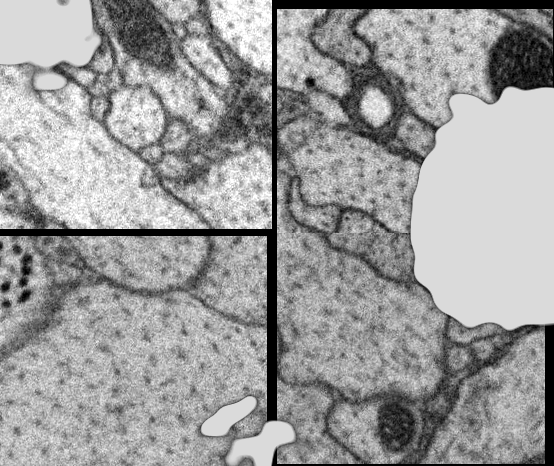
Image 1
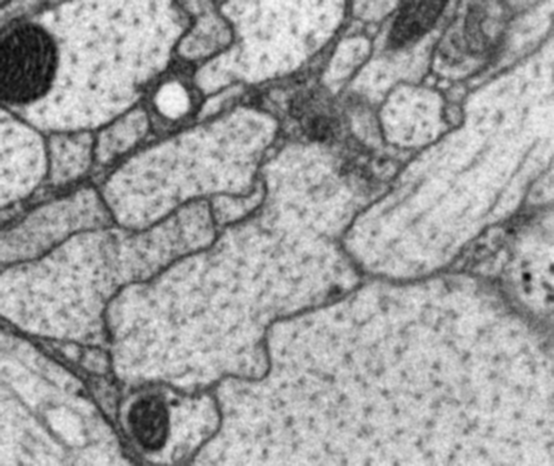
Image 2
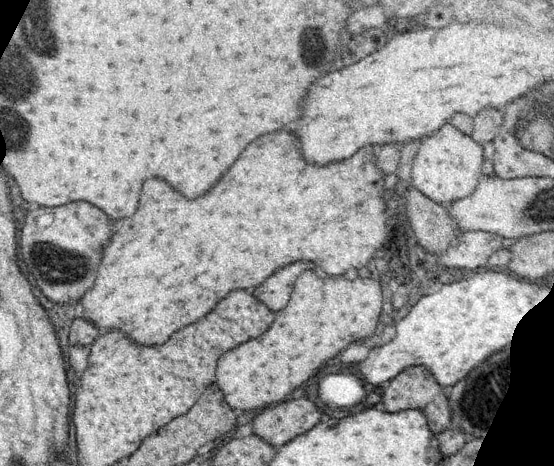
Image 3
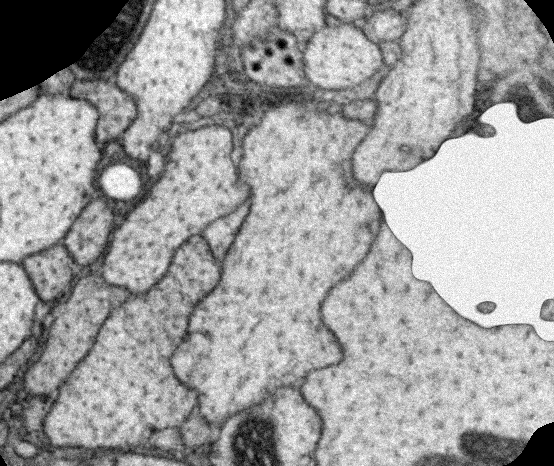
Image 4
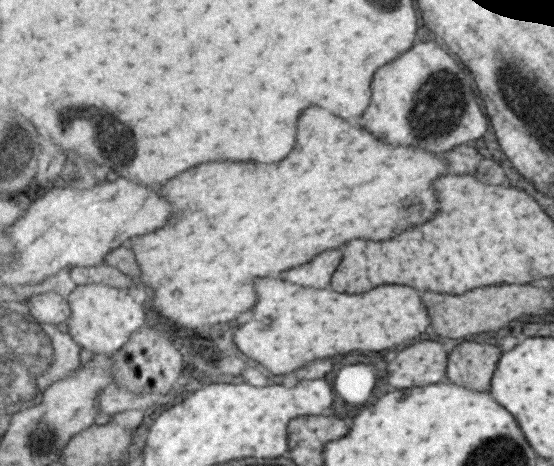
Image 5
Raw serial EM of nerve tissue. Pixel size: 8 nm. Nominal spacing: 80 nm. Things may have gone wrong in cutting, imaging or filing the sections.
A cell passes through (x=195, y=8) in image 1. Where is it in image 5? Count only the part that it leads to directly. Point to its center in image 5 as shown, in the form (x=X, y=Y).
(x=88, y=451)

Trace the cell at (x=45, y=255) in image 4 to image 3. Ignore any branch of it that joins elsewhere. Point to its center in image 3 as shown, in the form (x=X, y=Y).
(x=248, y=459)

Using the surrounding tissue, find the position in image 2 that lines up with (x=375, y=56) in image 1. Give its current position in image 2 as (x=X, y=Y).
(x=176, y=48)

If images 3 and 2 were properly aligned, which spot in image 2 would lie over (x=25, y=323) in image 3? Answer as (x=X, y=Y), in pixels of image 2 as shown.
(x=83, y=416)

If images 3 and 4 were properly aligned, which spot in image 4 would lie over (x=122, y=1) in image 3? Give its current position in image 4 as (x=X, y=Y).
(x=513, y=379)

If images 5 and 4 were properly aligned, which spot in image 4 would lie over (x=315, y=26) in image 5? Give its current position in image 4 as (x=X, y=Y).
(x=400, y=404)

